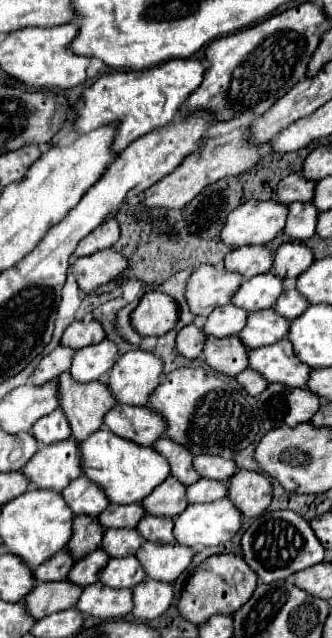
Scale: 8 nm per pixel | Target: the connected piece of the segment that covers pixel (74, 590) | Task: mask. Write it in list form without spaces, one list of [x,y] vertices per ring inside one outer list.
[[[50,581],[50,583],[38,583],[28,595],[26,595],[26,607],[34,619],[42,619],[46,615],[64,611],[74,607],[78,601],[78,595],[82,595],[84,587],[78,587],[76,583],[64,581]]]

